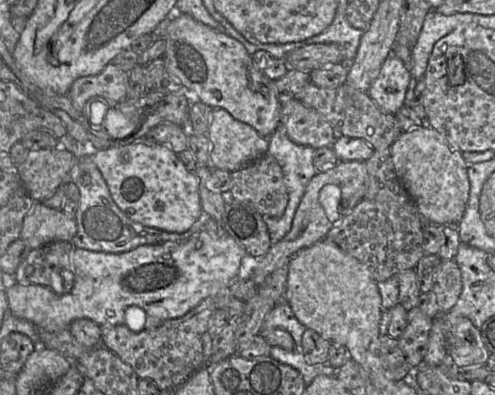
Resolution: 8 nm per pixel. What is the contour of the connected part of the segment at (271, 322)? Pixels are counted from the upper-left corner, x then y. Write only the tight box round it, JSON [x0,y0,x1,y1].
[261,293,307,353]

